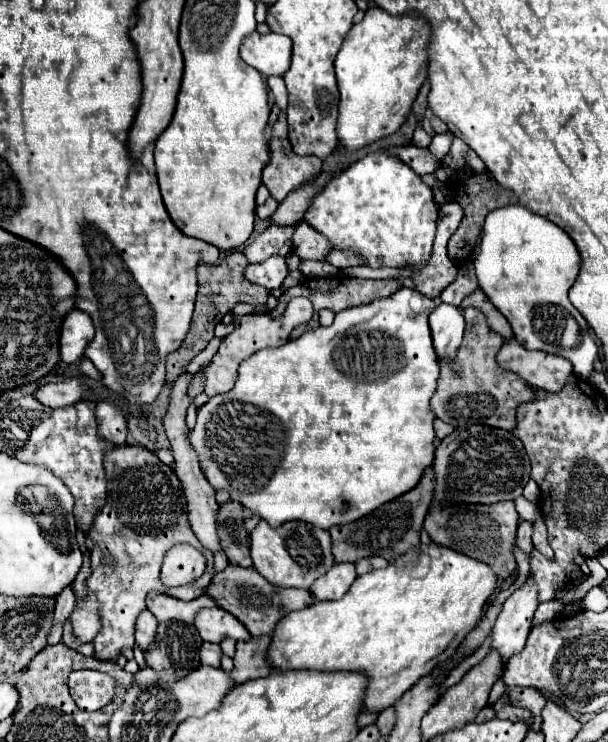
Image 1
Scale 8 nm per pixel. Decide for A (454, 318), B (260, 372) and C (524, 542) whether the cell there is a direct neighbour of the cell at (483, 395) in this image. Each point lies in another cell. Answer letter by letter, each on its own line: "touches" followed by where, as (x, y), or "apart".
A: touches (460, 343)
B: touches (435, 390)
C: apart

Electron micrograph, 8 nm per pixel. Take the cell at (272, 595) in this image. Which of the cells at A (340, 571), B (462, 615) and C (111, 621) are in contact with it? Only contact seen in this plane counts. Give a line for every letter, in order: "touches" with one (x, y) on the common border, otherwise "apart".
A: touches (312, 595)
B: touches (290, 612)
C: touches (208, 583)

